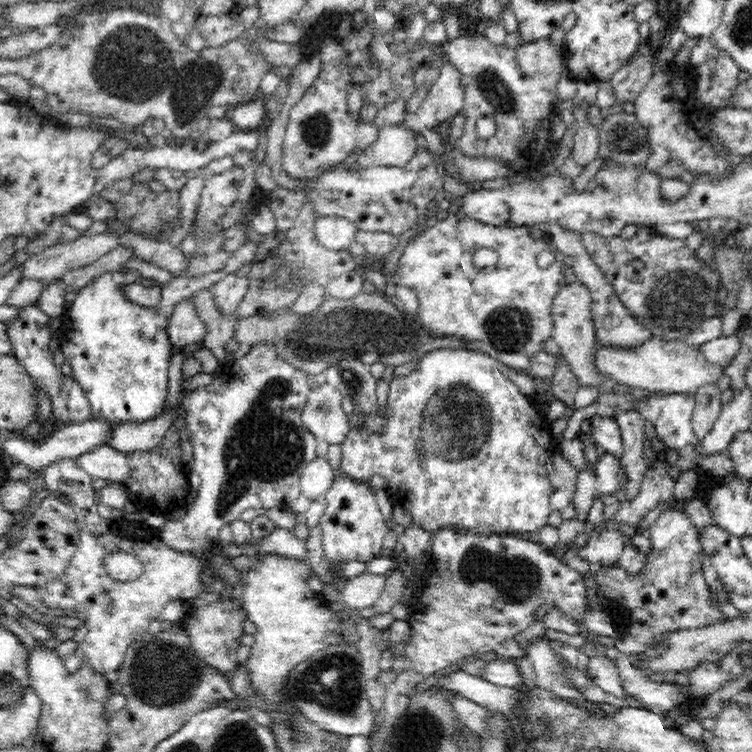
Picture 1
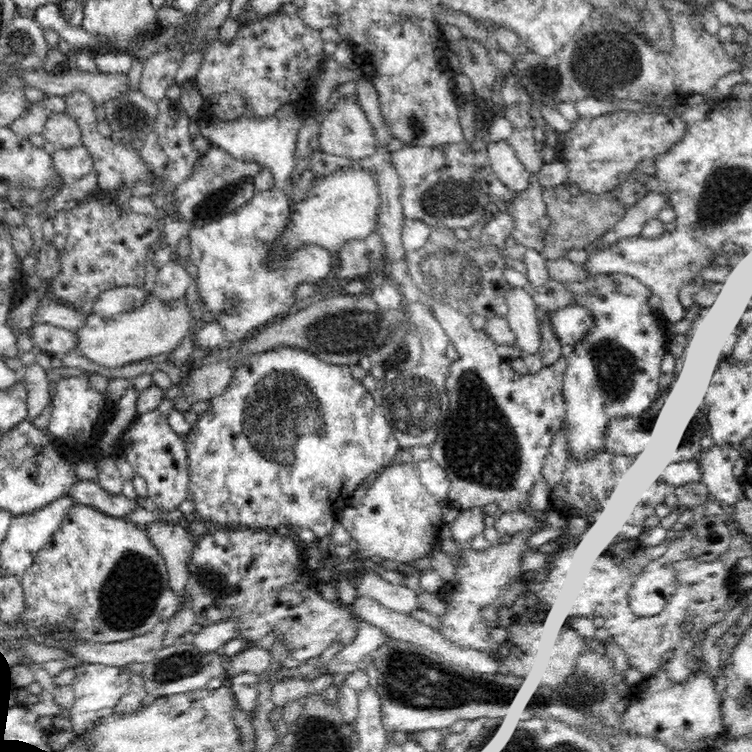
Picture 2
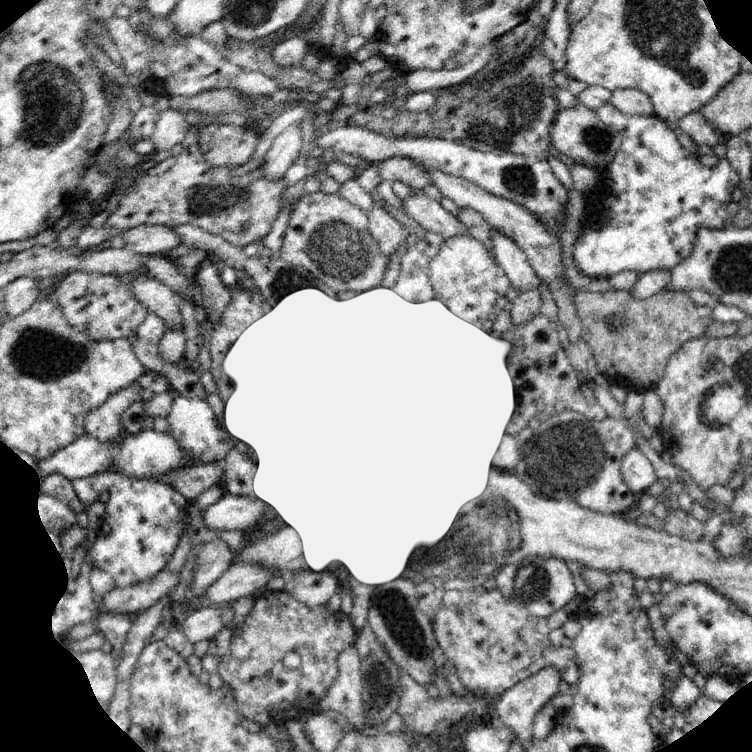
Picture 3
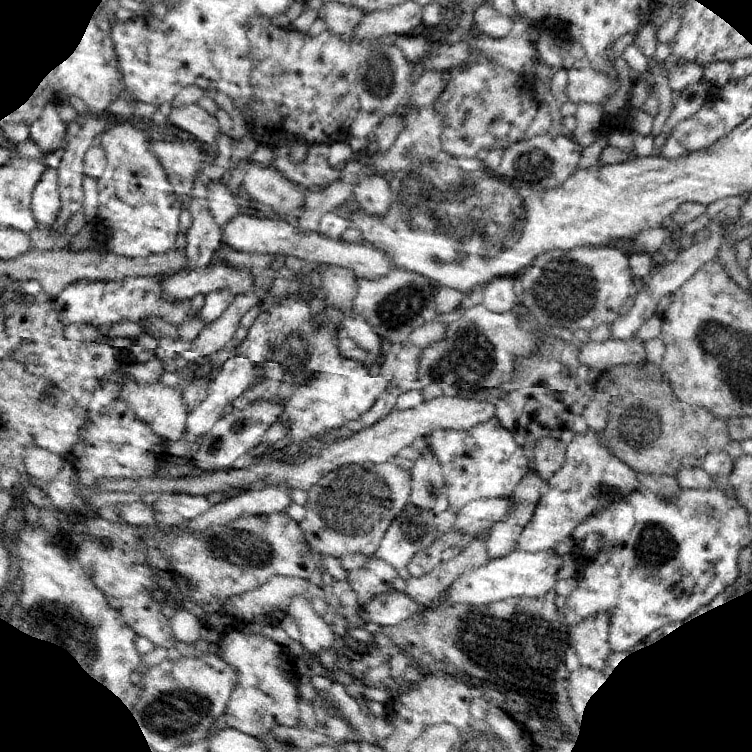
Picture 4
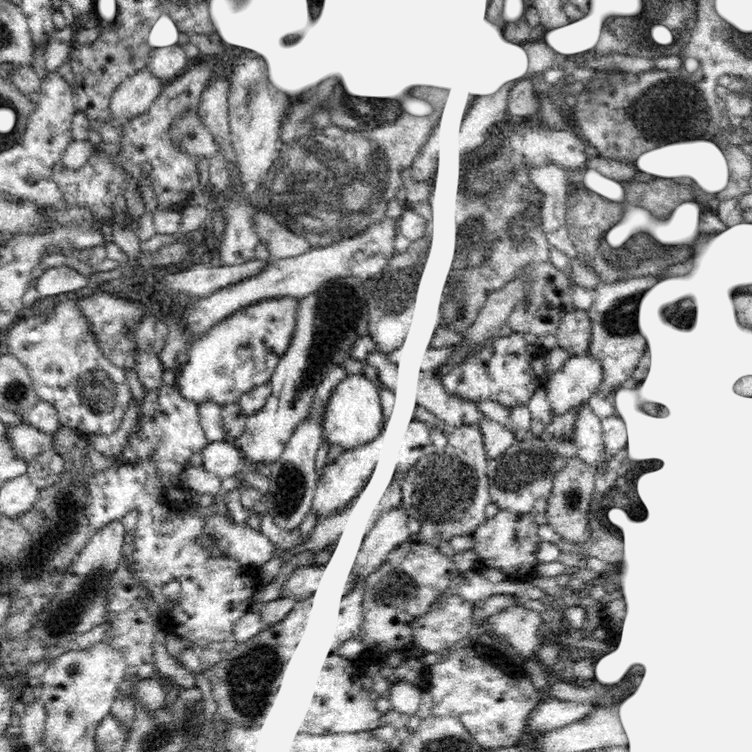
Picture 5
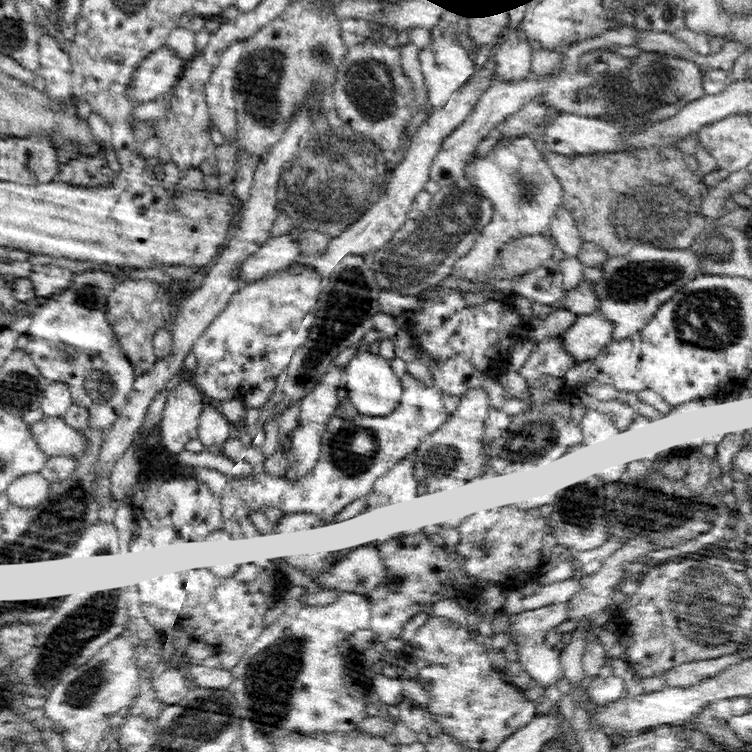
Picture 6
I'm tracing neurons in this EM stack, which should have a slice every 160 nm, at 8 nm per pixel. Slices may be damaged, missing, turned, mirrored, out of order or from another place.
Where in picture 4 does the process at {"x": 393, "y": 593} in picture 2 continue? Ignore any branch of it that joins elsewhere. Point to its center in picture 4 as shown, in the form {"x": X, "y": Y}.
{"x": 316, "y": 635}

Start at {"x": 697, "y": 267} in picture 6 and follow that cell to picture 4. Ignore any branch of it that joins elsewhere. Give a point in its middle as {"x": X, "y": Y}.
{"x": 592, "y": 478}

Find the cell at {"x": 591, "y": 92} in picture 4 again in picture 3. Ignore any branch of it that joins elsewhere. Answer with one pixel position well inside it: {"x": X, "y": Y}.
{"x": 494, "y": 644}

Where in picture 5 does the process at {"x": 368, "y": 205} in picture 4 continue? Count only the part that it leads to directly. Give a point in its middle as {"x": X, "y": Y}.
{"x": 282, "y": 244}

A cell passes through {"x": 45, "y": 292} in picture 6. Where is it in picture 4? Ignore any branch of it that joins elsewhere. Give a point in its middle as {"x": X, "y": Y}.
{"x": 192, "y": 118}

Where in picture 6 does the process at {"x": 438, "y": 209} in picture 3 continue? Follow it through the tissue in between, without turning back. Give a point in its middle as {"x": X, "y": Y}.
{"x": 587, "y": 338}

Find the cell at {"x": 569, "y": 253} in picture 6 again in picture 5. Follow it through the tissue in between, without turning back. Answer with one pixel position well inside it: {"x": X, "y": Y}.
{"x": 551, "y": 180}

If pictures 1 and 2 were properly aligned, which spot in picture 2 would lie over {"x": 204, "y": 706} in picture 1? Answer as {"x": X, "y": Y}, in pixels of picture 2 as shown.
{"x": 548, "y": 716}

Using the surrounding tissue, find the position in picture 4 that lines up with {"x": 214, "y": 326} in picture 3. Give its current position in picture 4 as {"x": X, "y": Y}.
{"x": 224, "y": 426}

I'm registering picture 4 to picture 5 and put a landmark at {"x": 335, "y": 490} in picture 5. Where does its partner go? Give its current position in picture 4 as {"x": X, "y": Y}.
{"x": 285, "y": 444}

